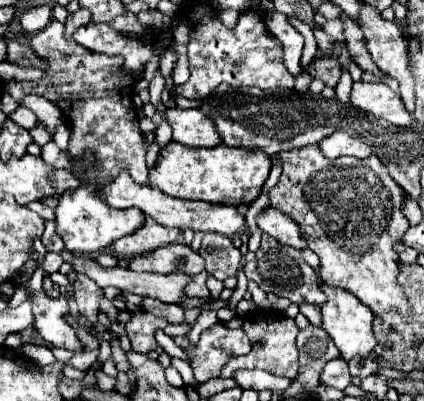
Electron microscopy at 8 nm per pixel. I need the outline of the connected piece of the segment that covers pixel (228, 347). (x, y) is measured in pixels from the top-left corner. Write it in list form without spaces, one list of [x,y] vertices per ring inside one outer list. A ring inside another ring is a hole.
[[[216,323],[206,329],[200,337],[198,345],[192,345],[186,337],[174,337],[176,345],[184,349],[190,359],[190,367],[194,371],[196,383],[206,383],[208,379],[218,377],[222,367],[238,355],[250,353],[250,341],[242,329],[226,329]]]

